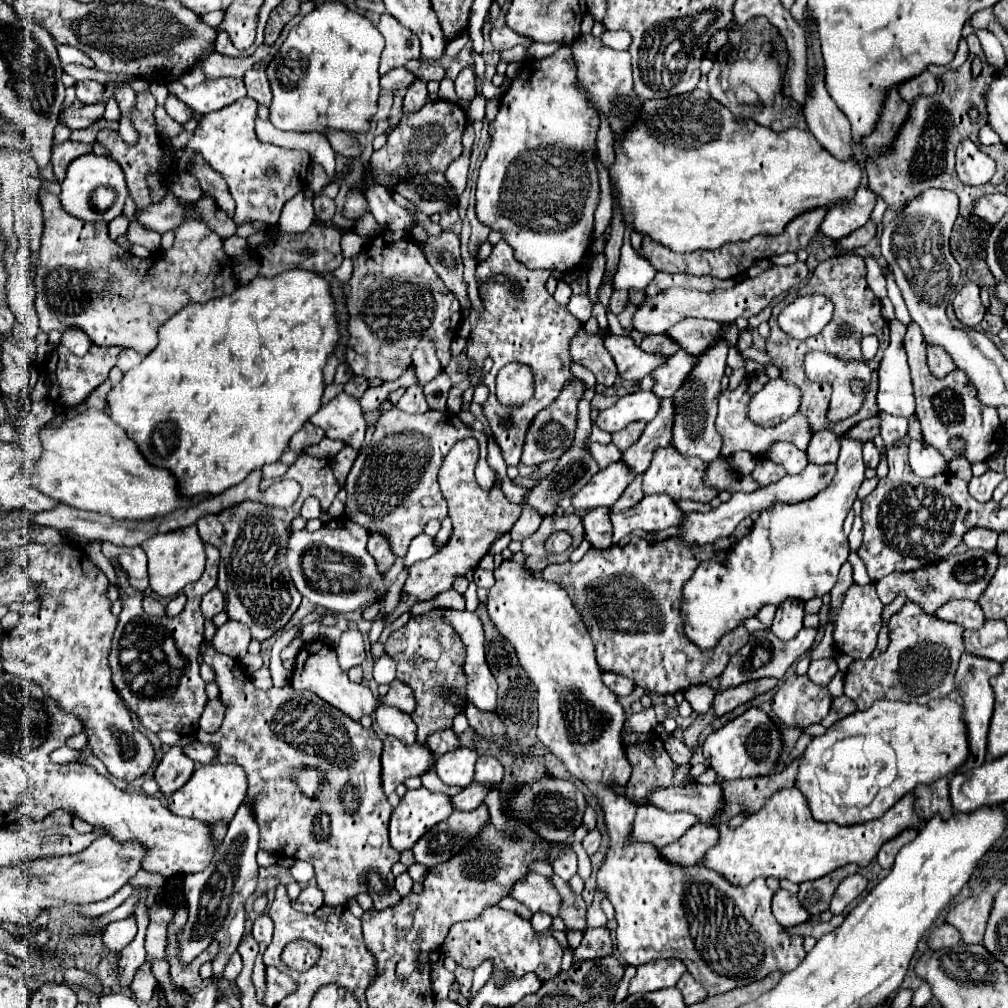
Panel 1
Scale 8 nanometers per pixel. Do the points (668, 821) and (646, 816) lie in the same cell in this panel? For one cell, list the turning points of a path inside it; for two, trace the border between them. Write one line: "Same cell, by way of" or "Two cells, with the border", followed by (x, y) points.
Same cell, by way of (657, 816)

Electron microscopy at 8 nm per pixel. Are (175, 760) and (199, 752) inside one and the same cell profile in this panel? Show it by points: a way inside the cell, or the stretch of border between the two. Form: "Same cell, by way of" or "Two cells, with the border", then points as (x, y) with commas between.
Two cells, with the border (195, 739), (195, 742), (193, 744), (188, 744), (187, 747), (185, 747), (185, 755), (188, 755), (196, 764)

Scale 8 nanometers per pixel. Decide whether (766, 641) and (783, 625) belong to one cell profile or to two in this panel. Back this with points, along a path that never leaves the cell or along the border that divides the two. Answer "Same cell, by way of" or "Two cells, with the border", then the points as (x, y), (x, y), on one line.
Two cells, with the border (770, 628), (778, 638), (788, 641), (795, 638), (804, 627)

